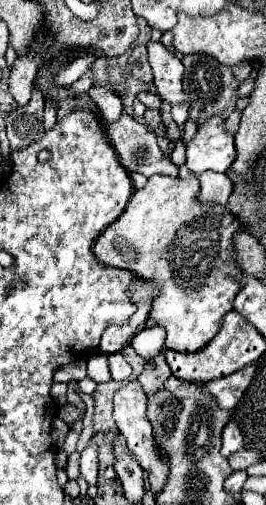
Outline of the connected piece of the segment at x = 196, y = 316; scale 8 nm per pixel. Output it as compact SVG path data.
M163 175L149 177L147 185L133 193L123 215L103 231L93 247L93 253L101 263L133 271L137 277L155 281L155 285L159 285L159 295L151 305L149 317L167 331L165 347L183 353L193 353L213 339L213 335L219 331L223 315L233 309L233 299L241 287L235 281L241 269L231 261L231 237L243 231L243 225L239 219L225 213L219 205L203 205L195 201L197 193L199 183L195 177L189 177L185 181Z

